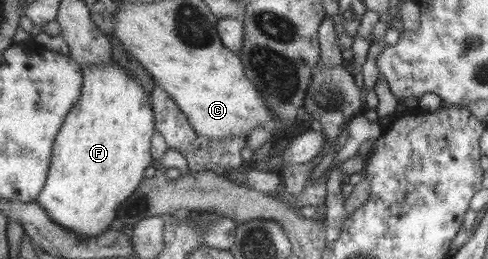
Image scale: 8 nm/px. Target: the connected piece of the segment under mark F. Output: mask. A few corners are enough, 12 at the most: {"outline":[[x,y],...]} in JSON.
{"outline":[[114,59],[81,65],[36,201],[98,237],[138,191],[157,125]]}

